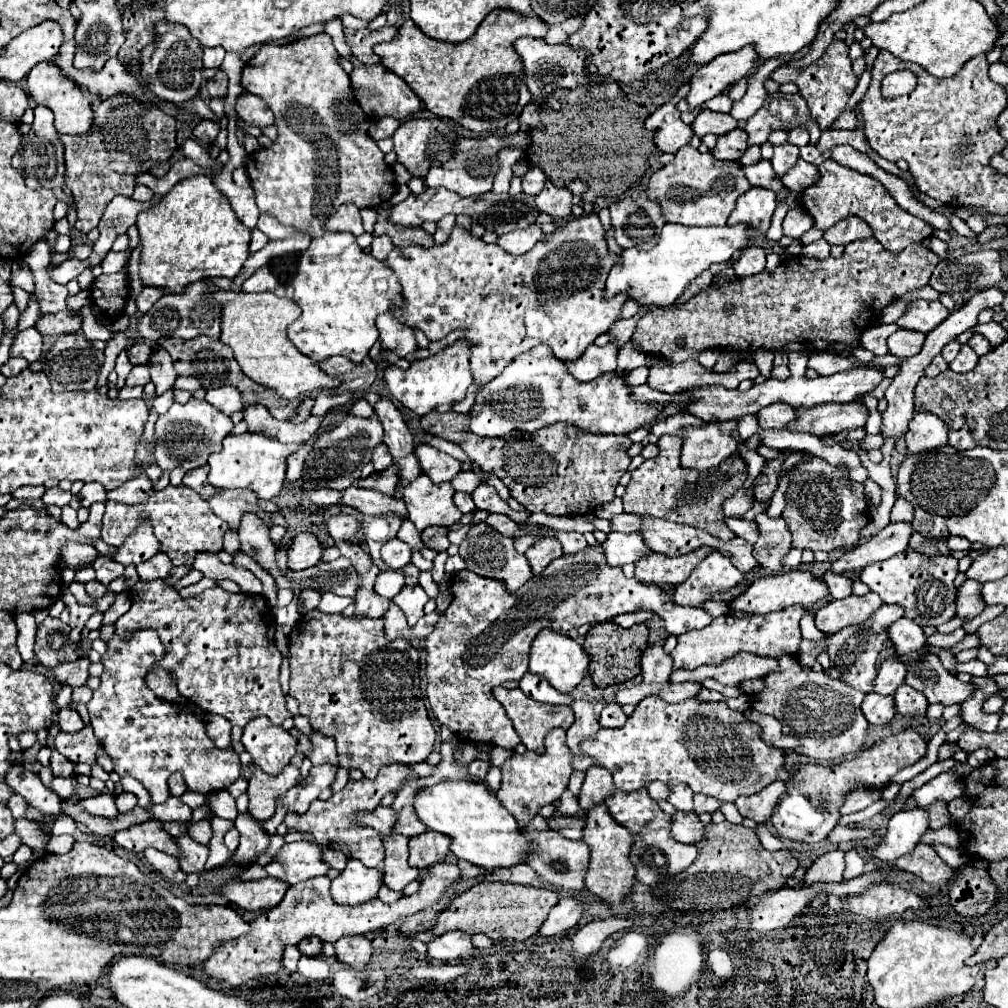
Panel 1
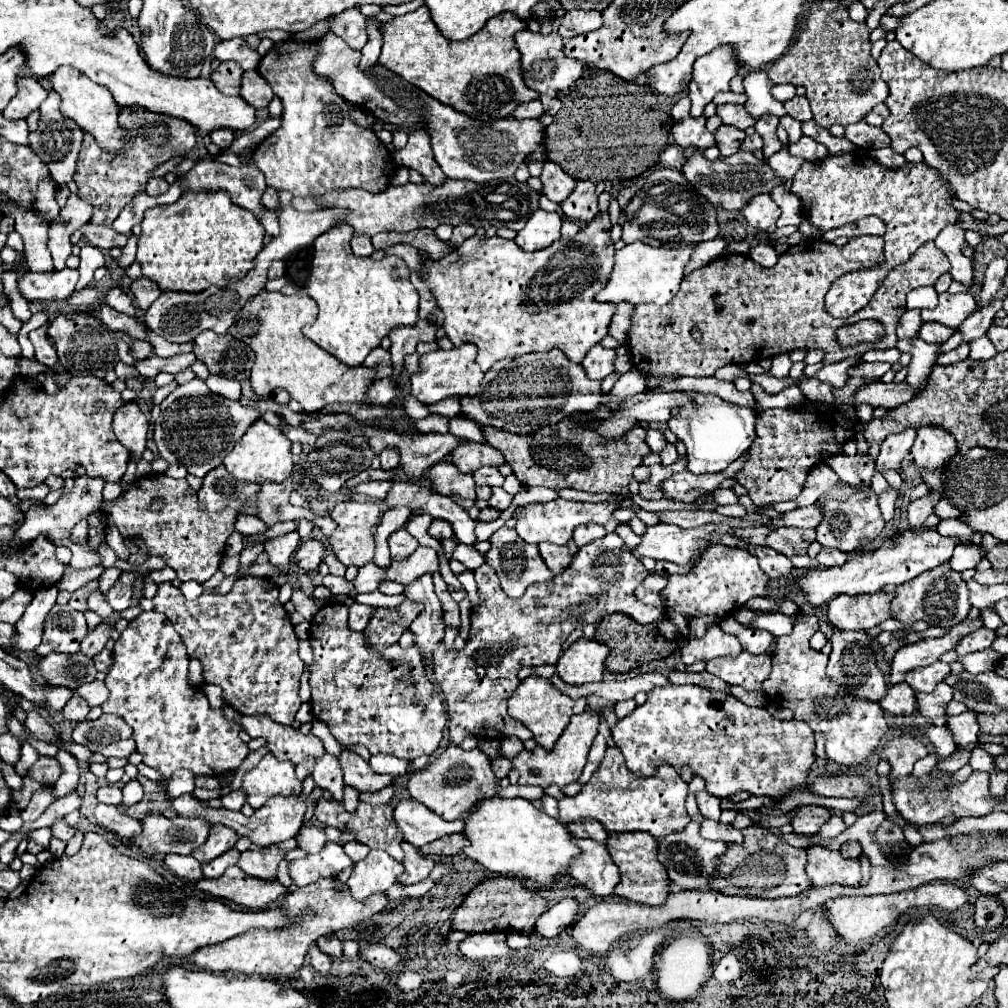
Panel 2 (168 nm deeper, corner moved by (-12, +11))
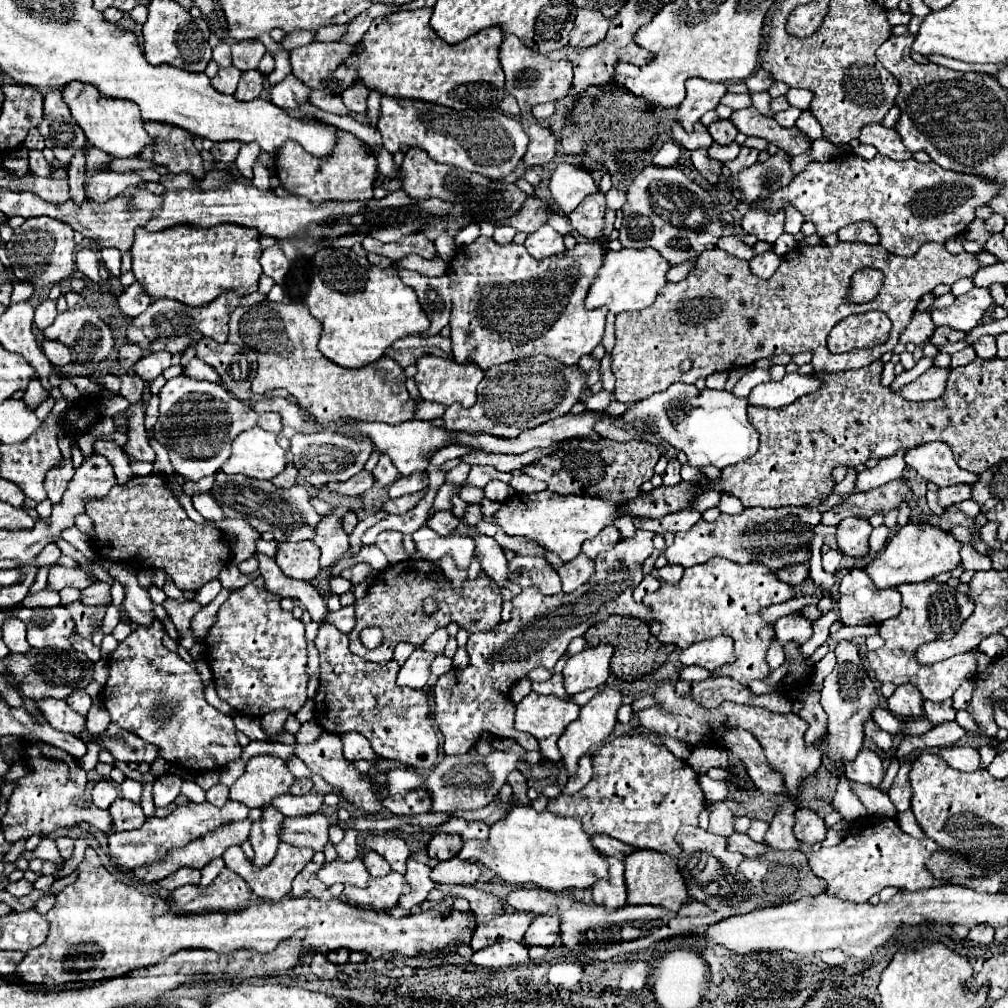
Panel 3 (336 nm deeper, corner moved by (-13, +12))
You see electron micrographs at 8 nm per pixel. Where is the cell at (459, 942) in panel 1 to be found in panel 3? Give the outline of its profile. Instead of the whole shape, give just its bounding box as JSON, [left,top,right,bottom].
[471,941,529,967]

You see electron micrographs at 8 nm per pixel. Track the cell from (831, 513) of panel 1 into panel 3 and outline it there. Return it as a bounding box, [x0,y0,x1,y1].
[837,517,873,557]

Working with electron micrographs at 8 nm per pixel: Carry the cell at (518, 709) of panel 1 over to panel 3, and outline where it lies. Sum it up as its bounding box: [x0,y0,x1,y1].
[515,691,581,763]

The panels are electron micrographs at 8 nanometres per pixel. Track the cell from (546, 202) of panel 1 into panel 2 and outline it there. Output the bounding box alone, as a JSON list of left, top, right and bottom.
[562,180,598,224]

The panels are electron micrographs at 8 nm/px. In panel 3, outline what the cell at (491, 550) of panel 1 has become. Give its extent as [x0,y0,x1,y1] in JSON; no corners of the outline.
[509,557,561,595]

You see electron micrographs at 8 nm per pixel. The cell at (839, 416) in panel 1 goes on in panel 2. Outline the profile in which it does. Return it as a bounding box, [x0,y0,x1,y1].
[854,382,918,410]

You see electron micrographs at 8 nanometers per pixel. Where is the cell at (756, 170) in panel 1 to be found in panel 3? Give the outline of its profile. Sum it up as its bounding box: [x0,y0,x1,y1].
[709,143,735,163]

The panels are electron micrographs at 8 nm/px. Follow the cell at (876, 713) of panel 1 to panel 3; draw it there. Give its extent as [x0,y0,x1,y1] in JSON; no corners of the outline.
[887,685,923,717]

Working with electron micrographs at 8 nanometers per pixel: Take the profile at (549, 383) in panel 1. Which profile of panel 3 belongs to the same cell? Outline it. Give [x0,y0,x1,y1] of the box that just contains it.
[443,355,587,437]

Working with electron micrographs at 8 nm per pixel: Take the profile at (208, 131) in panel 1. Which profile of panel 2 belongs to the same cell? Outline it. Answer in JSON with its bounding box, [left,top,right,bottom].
[210,130,234,150]

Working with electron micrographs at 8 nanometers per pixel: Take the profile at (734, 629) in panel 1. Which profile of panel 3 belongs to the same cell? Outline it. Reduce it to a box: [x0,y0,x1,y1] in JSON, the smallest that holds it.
[679,637,733,671]

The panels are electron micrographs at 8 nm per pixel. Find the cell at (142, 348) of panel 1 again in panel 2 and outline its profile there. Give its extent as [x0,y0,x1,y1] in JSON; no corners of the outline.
[130,340,152,360]

